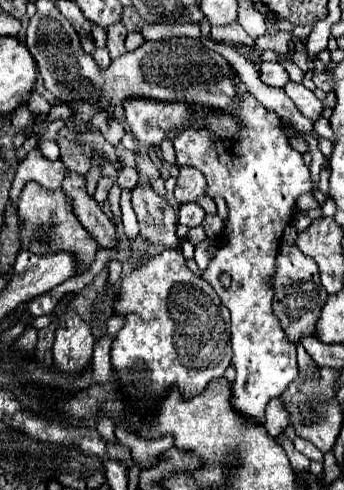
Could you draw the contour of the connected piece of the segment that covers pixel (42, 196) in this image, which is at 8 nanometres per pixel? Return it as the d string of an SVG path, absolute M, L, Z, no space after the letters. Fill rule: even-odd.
M28 181L18 201L18 217L20 217L22 249L34 251L36 255L50 255L56 251L76 251L76 259L80 259L80 271L76 271L76 275L86 273L96 261L98 243L80 225L76 215L72 213L70 199L60 189L50 191L38 185L36 181ZM40 235L46 235L46 237L40 237Z

